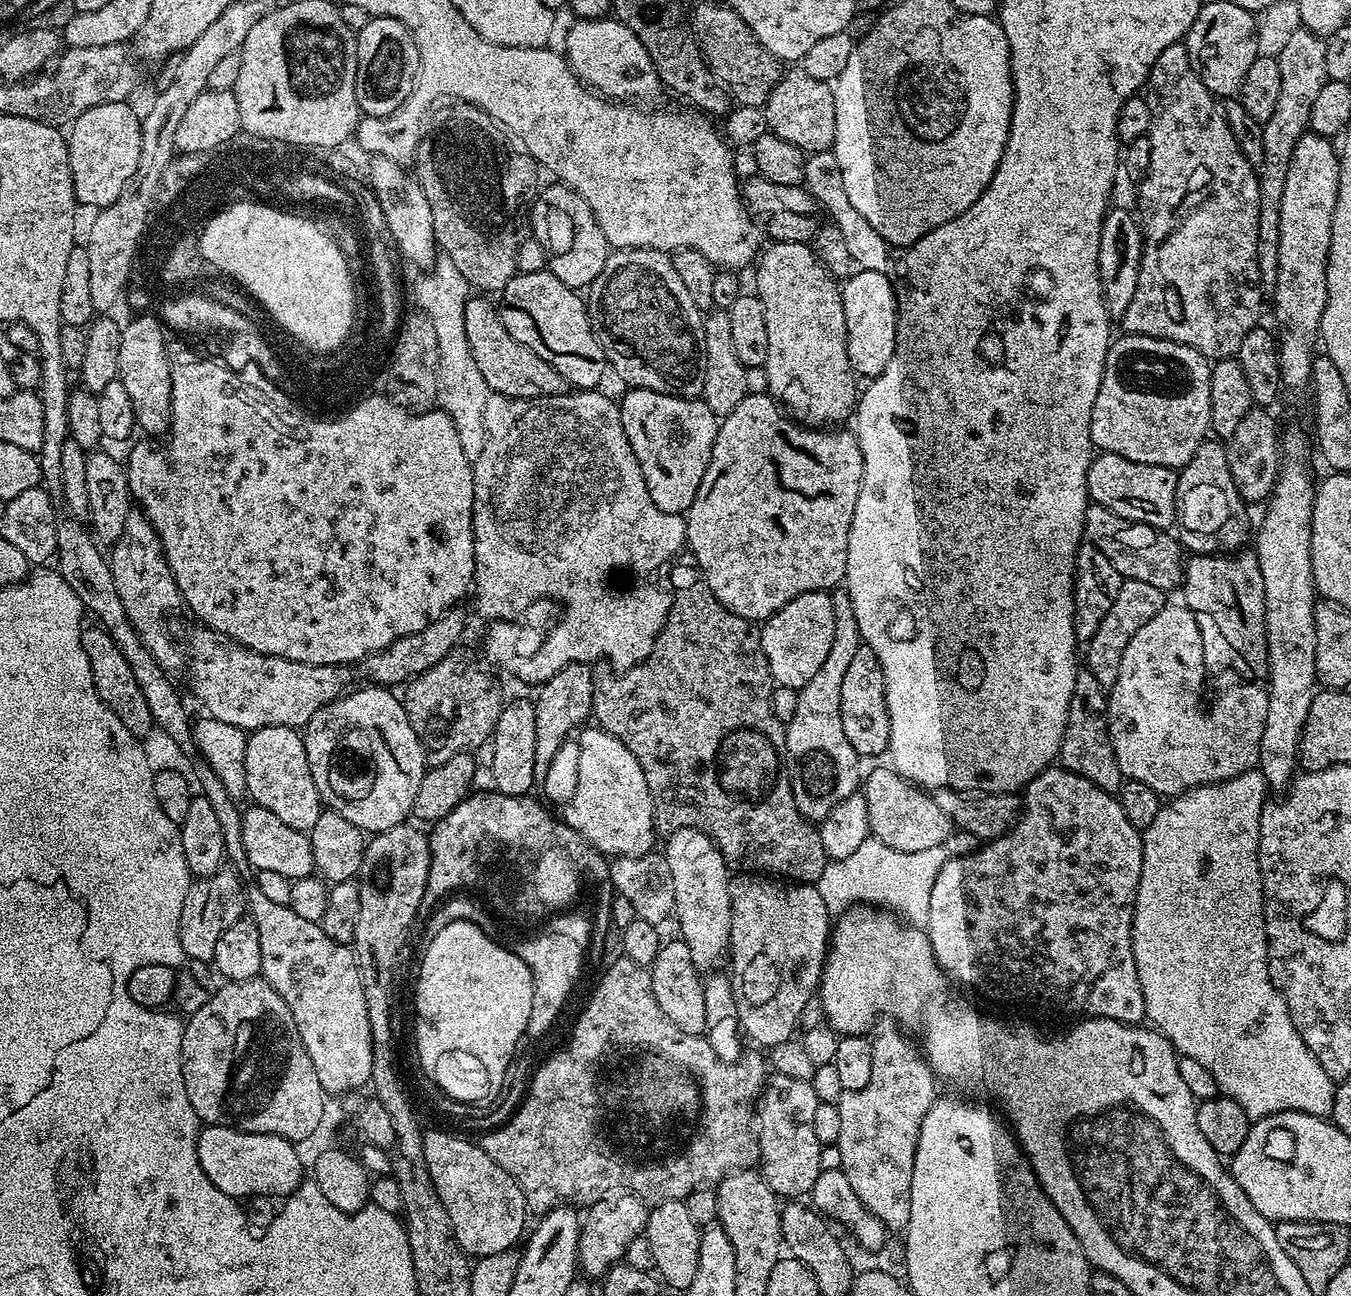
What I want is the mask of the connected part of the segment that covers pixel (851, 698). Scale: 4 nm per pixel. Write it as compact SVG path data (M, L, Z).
M867 646L859 647L853 650L844 673L839 673L838 676L841 686L842 731L846 734L846 742L854 746L857 757L883 757L888 749L889 718L885 706L882 668L874 650L870 650Z

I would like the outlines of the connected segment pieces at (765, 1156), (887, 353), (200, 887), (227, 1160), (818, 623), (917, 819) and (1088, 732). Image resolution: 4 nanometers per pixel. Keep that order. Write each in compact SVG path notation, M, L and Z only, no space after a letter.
M772 1074L767 1077L763 1091L758 1096L758 1120L760 1128L758 1137L760 1144L759 1171L764 1180L770 1182L771 1191L784 1198L804 1198L809 1195L810 1185L822 1171L820 1164L820 1136L816 1133L816 1115L822 1109L822 1102L814 1090L811 1080L802 1078L786 1078L786 1074Z
M883 274L875 277L876 282L845 282L841 283L843 313L846 317L847 357L850 358L852 371L865 379L872 379L886 368L894 352L897 338L896 293L893 281Z
M221 870L213 876L199 877L195 882L189 883L186 902L182 906L180 920L180 940L182 950L189 961L211 961L214 946L218 946L218 938L234 926L234 922L245 919L248 908L248 896L240 885L240 880L232 872Z
M213 1124L201 1127L196 1145L206 1178L210 1178L210 1182L214 1182L214 1186L230 1198L287 1198L300 1187L306 1176L305 1165L304 1168L300 1165L300 1156L296 1153L297 1145L274 1134L254 1134Z
M807 592L798 594L782 610L775 612L770 619L763 621L760 628L762 650L766 650L766 662L770 666L773 681L782 687L799 689L806 686L806 682L817 679L836 644L836 608L832 605L831 595L828 592Z
M891 767L876 768L862 780L862 795L866 798L868 831L886 846L903 852L926 850L931 853L954 832L952 820L942 814L936 800L917 785L900 779Z
M1086 670L1076 673L1066 726L1060 743L1058 764L1068 772L1086 778L1086 782L1094 782L1094 786L1098 786L1098 790L1103 792L1119 793L1120 783L1125 783L1126 780L1118 766L1118 758L1114 758L1114 746L1108 733L1106 689L1098 686L1098 678L1094 678L1094 674Z

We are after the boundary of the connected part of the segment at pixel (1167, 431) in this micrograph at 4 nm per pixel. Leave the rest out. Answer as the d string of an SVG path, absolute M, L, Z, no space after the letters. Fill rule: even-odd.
M1120 334L1108 345L1102 382L1098 386L1098 398L1094 398L1094 410L1090 414L1090 438L1100 452L1122 454L1130 462L1146 462L1146 466L1166 466L1179 470L1194 458L1194 450L1209 435L1210 422L1210 374L1212 364L1185 344L1163 340L1157 336Z

